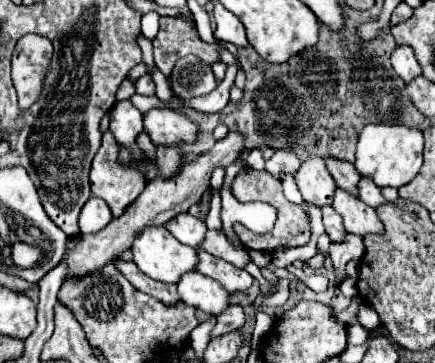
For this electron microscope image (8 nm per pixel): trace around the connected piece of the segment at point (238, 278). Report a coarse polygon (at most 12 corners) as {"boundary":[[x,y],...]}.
{"boundary":[[198,249],[196,271],[230,293],[252,285],[252,275]]}

